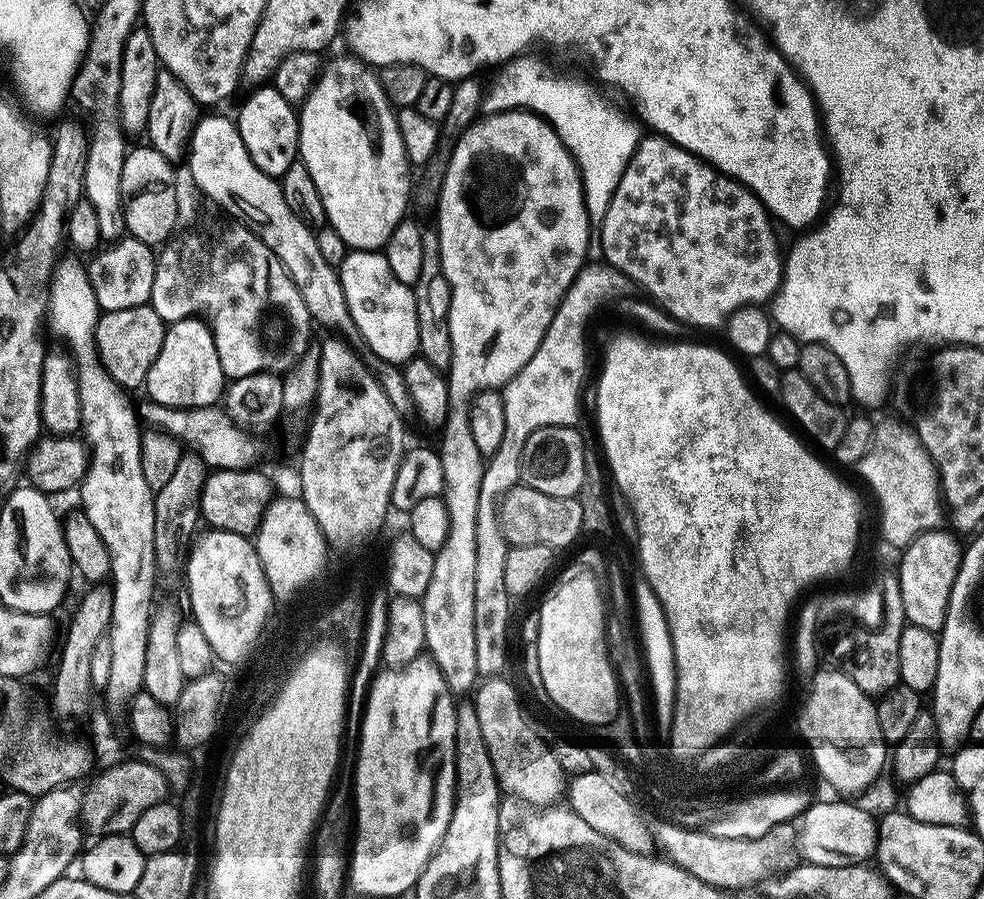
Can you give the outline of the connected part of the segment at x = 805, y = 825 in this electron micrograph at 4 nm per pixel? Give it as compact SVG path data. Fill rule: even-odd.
M847 799L824 800L813 802L798 820L798 831L796 833L796 847L799 855L809 864L818 866L846 866L847 864L863 864L871 861L876 854L876 837L878 835L878 824L868 812L863 812L856 804L847 804Z

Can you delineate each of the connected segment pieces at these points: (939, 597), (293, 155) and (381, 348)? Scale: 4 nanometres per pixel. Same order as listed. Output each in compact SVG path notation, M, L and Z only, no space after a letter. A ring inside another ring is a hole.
M942 531L921 533L916 540L903 549L904 557L900 560L900 568L898 567L905 621L935 633L939 633L944 627L950 602L950 590L954 586L954 578L958 578L962 555L962 544L955 540L957 537L951 531L948 531L949 533Z
M260 86L245 98L240 117L235 117L234 123L254 166L268 176L284 177L300 155L300 117L294 105L286 102L276 88Z
M380 250L349 251L338 266L338 273L352 324L368 343L371 355L397 366L407 364L418 352L415 291L394 278L394 270L390 270L390 262Z

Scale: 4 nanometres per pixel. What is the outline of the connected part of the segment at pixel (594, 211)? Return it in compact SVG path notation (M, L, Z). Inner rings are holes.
M524 59L507 61L499 69L500 78L483 99L483 111L491 114L513 108L544 117L575 158L580 181L584 183L584 205L589 221L599 222L604 219L610 198L614 198L614 190L642 139L642 132L636 129L637 121L627 120L614 105L596 96L590 85L559 76L540 60Z

